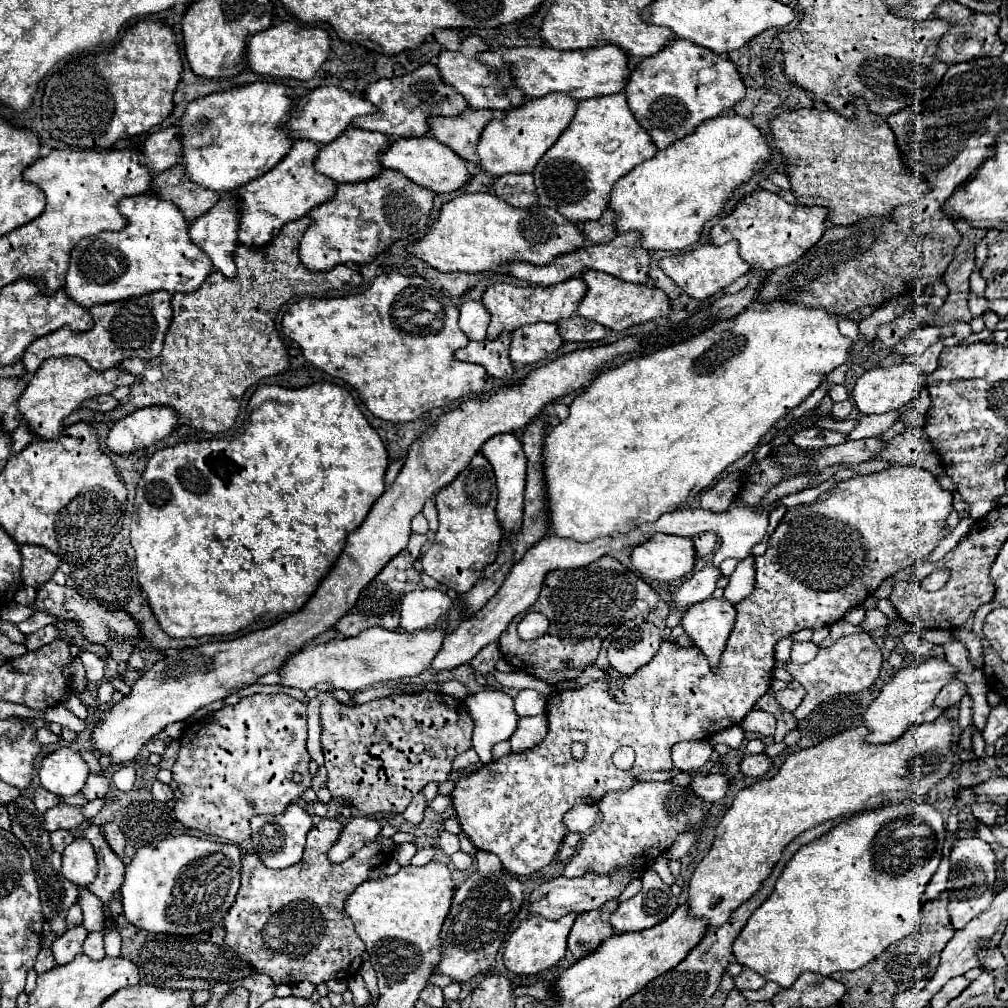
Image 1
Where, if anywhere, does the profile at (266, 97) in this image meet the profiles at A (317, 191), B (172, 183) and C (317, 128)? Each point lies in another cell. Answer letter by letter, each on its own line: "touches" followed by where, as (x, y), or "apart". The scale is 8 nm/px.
A: touches (272, 167)
B: touches (195, 182)
C: touches (287, 122)

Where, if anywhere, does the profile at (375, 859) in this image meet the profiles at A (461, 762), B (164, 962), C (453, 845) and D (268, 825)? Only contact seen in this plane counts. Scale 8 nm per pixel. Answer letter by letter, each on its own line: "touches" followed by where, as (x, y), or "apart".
A: apart
B: touches (236, 951)
C: apart
D: touches (288, 865)

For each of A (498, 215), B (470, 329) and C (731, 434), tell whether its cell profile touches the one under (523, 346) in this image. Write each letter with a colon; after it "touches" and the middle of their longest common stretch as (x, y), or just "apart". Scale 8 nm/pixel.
A: apart
B: apart
C: apart

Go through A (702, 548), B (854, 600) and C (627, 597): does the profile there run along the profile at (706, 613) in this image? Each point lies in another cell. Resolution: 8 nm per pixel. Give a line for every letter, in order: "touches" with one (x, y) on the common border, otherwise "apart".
A: apart
B: touches (724, 647)
C: apart

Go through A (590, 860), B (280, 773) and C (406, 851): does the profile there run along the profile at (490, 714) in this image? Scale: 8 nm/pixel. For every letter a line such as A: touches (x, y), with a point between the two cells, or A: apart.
A: apart
B: apart
C: apart

